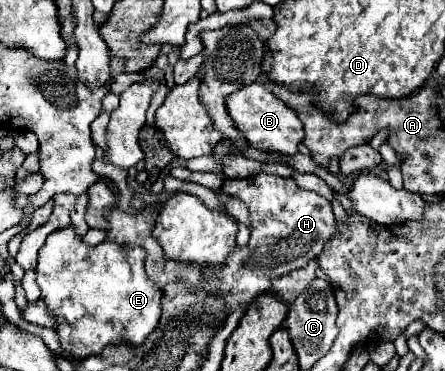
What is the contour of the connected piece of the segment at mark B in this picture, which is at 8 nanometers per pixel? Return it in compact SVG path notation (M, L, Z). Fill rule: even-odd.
M260 82L244 86L242 90L230 94L226 98L226 108L236 126L244 132L250 146L264 150L264 152L278 152L278 154L296 154L298 146L304 140L304 128L298 120L296 112L284 106L274 94L270 94Z

